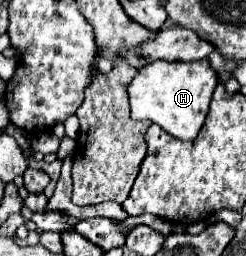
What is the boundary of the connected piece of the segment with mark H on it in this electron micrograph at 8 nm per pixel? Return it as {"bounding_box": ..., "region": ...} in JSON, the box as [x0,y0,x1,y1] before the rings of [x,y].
{"bounding_box":[127,60,219,140],"region":[[[207,60],[199,62],[151,62],[139,70],[129,82],[127,94],[133,120],[151,120],[181,140],[193,140],[209,112],[209,102],[215,86],[219,84],[215,70]]]}

